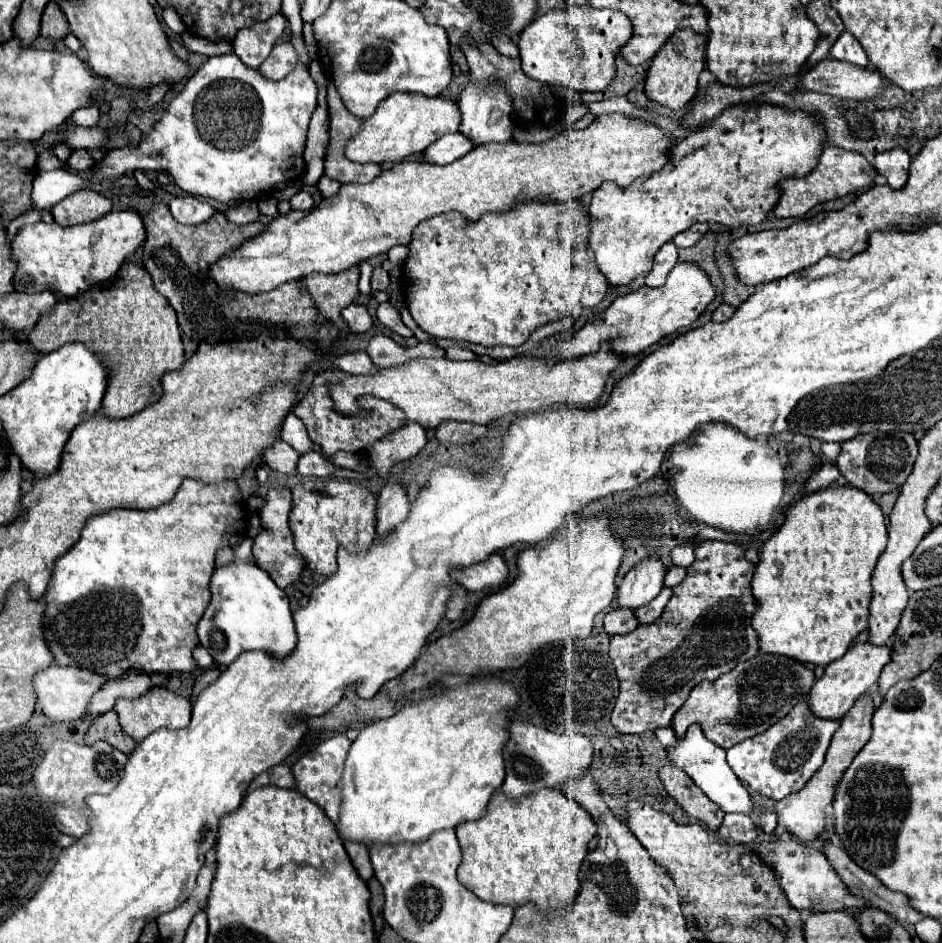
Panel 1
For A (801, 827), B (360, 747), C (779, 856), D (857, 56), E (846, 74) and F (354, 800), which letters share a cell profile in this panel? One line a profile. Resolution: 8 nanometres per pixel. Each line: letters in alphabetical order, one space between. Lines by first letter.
A
B F
C
D
E

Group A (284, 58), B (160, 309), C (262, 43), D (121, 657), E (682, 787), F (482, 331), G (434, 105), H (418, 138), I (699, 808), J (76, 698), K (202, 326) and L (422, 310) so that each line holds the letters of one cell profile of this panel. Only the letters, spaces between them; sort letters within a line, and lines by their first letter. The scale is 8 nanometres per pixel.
A
B
C
D
E I
F L
G H
J
K

